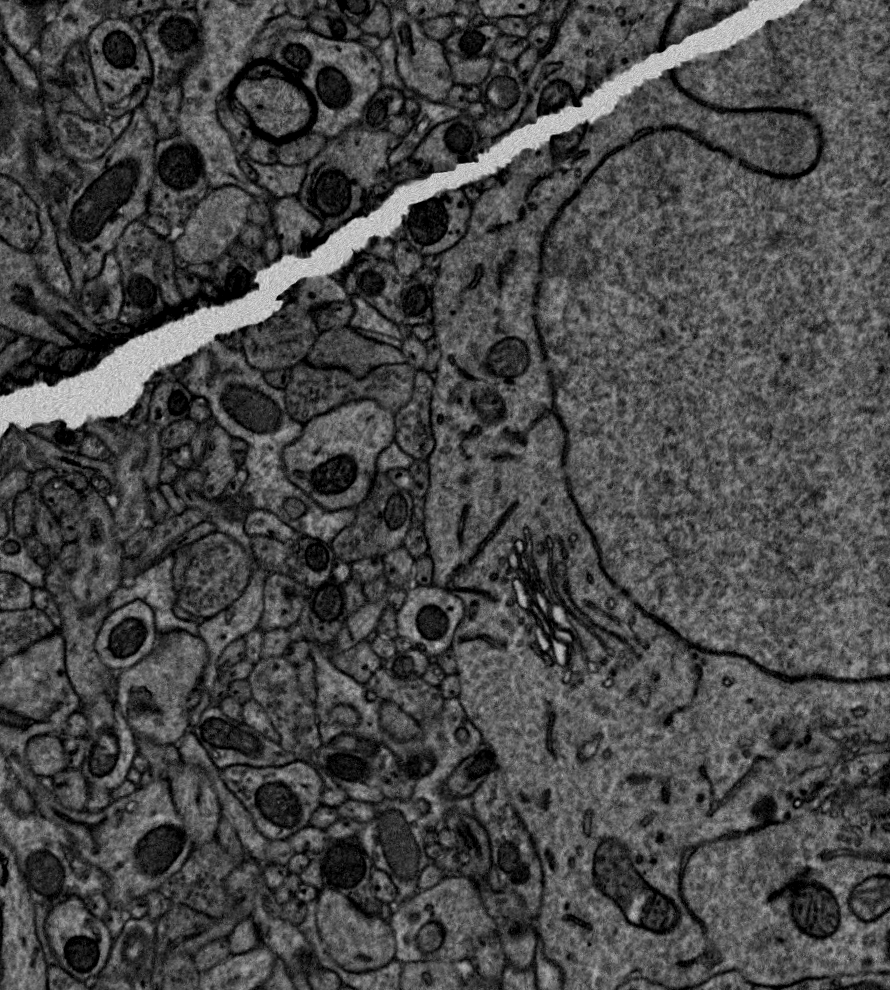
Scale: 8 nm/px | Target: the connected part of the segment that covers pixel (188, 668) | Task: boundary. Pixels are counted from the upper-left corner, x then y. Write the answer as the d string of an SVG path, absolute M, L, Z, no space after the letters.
M180 629L167 632L157 639L153 650L135 665L115 672L116 703L137 736L144 736L160 745L176 744L183 734L190 730L185 701L190 690L199 685L205 662L204 641L199 636Z

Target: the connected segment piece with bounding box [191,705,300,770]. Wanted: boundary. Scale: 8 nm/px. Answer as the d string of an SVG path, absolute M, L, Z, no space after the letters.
M218 705L208 706L191 730L220 770L237 764L252 767L280 767L300 759L296 754L284 750L279 743L266 738L244 722L229 718Z

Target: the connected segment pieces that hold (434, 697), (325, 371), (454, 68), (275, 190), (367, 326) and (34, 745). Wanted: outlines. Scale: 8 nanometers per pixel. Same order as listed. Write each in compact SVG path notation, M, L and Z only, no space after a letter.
M380 667L364 685L368 700L393 702L419 725L436 717L443 707L444 698L439 686L428 684L422 677L409 681L398 680Z
M304 360L289 369L289 381L284 387L285 404L290 416L305 424L312 417L356 399L370 398L384 408L396 413L411 399L417 370L407 362L382 364L375 367L363 378L356 378L349 371L338 367L315 367Z
M445 52L454 84L465 87L479 86L489 75L493 65L493 56L483 56L476 59L465 59L454 53Z
M247 157L247 163L256 174L255 183L265 188L273 202L287 196L297 196L307 172L307 163L287 166L280 162L270 165L254 163Z
M358 293L348 294L347 304L352 310L349 325L353 328L381 333L399 341L404 340L401 333L391 324L393 322L385 318Z
M39 735L31 738L25 757L32 772L41 779L50 780L66 769L62 736Z

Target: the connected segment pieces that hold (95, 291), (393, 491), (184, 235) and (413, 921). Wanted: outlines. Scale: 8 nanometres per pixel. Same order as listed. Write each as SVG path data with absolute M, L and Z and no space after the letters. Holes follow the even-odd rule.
M114 252L106 255L100 275L86 281L80 294L80 308L98 326L110 322L128 325L124 283Z
M376 472L366 497L357 505L354 521L341 529L330 542L334 555L351 564L367 557L383 557L401 546L411 527L414 498L408 490L397 487L386 473Z
M227 185L210 189L171 241L176 258L182 266L214 264L239 239L248 221L253 197L243 189Z
M443 877L435 886L417 891L395 909L388 922L394 932L396 951L394 959L401 963L417 961L449 961L456 965L466 964L469 952L480 938L496 934L494 920L487 914L478 889L470 877ZM426 923L439 924L444 937L441 946L430 953L423 953L417 946L416 937Z

